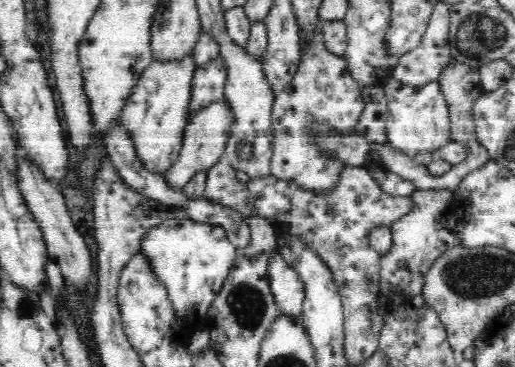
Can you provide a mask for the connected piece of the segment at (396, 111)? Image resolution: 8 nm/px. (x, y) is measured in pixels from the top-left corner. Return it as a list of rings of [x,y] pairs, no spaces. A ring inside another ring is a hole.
[[[393,77],[383,89],[387,99],[385,136],[394,151],[407,159],[413,159],[422,153],[432,153],[435,156],[442,147],[455,141],[452,138],[448,102],[438,80],[422,86],[410,86],[400,84]]]

